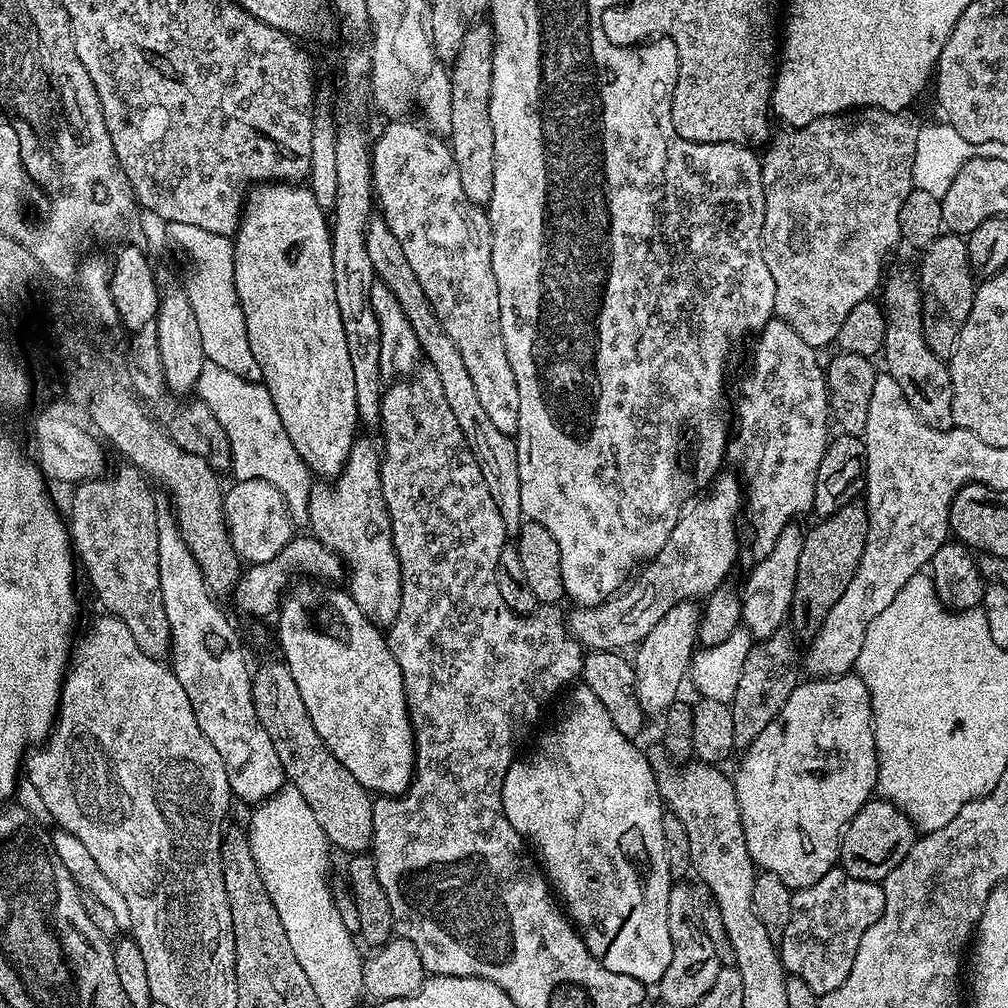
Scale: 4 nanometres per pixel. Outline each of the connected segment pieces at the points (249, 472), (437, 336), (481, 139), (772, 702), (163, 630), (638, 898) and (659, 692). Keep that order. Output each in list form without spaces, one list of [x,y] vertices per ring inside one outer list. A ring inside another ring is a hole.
[[[205,361],[194,392],[197,399],[214,412],[229,438],[233,477],[236,480],[270,482],[287,502],[293,525],[307,525],[312,474],[290,442],[268,388],[259,381],[240,378],[222,366]]]
[[[376,214],[369,219],[364,237],[366,254],[370,254],[373,273],[391,290],[394,298],[398,298],[398,306],[402,306],[402,314],[406,314],[406,322],[410,322],[418,338],[423,359],[432,368],[438,370],[446,403],[454,413],[454,418],[478,462],[478,470],[482,470],[482,478],[490,490],[490,498],[494,498],[494,506],[498,506],[498,514],[502,514],[502,522],[506,530],[509,534],[519,532],[525,515],[522,510],[522,482],[518,482],[518,454],[515,439],[502,434],[502,430],[498,430],[498,426],[490,422],[478,398],[478,389],[474,387],[474,381],[466,371],[466,362],[462,362],[462,354],[458,354],[458,346],[454,346],[454,338],[446,334],[434,306],[430,306],[418,278],[414,278],[414,270],[410,270],[410,262],[406,262],[406,254],[398,238],[390,234],[390,226],[386,226],[383,216]]]
[[[491,23],[469,24],[456,59],[450,64],[452,78],[450,130],[446,143],[452,150],[454,166],[458,166],[458,179],[462,181],[462,190],[466,190],[466,198],[470,198],[470,202],[481,206],[487,206],[494,194],[494,126],[490,126],[490,82],[492,81],[492,59],[495,45],[496,35],[492,33]]]
[[[782,627],[770,638],[757,640],[746,654],[746,662],[742,662],[742,675],[738,678],[738,690],[734,690],[731,702],[734,718],[734,742],[736,748],[748,748],[770,722],[786,706],[790,694],[802,676],[802,652],[798,641],[787,627]],[[801,672],[801,676],[800,676]],[[800,676],[800,677],[799,677]]]
[[[123,466],[117,472],[109,471],[107,475],[98,480],[83,480],[75,485],[76,493],[72,496],[72,520],[67,521],[68,531],[72,537],[72,545],[75,555],[78,557],[79,563],[82,565],[82,572],[88,575],[88,580],[92,583],[92,588],[96,591],[96,596],[100,599],[101,609],[107,610],[111,615],[118,617],[122,622],[126,622],[126,630],[130,630],[130,634],[134,638],[134,642],[138,642],[138,646],[142,646],[142,650],[148,656],[164,658],[170,652],[170,629],[166,622],[166,610],[162,602],[162,590],[160,589],[160,571],[158,570],[158,526],[156,525],[156,498],[157,493],[148,489],[149,481],[146,479],[145,473],[139,468],[131,466]]]
[[[580,682],[571,689],[571,692],[572,697],[568,700],[568,709],[565,710],[564,717],[557,722],[556,728],[550,729],[541,738],[540,745],[529,756],[521,755],[513,760],[512,765],[506,770],[506,778],[502,782],[500,791],[502,810],[506,814],[510,826],[514,826],[514,830],[518,830],[520,837],[534,849],[535,855],[548,877],[549,885],[554,889],[568,919],[572,921],[576,931],[584,939],[588,953],[599,964],[606,966],[606,970],[610,970],[614,974],[630,974],[630,978],[638,978],[638,982],[642,982],[646,986],[656,986],[666,974],[666,966],[670,966],[670,954],[672,953],[670,922],[666,914],[666,906],[674,879],[667,862],[666,839],[663,838],[666,808],[661,801],[660,791],[654,778],[654,770],[650,766],[645,749],[643,747],[640,749],[636,742],[633,742],[626,734],[622,734],[622,730],[618,730],[618,726],[614,726],[610,714],[606,714],[606,706],[602,706],[602,702],[598,702],[594,690],[590,690]]]
[[[692,602],[674,606],[674,610],[668,611],[658,626],[654,626],[654,630],[650,630],[650,634],[646,634],[644,641],[635,649],[636,693],[645,717],[659,717],[681,695],[680,687],[686,684],[692,658],[698,648],[702,612],[696,606]]]

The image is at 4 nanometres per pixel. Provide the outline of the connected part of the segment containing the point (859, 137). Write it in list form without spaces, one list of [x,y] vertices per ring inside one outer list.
[[[861,108],[849,110],[838,116],[823,116],[817,120],[811,120],[806,126],[791,130],[780,130],[771,137],[767,145],[768,153],[763,153],[760,169],[762,170],[762,182],[764,183],[764,229],[762,230],[762,254],[766,267],[770,270],[770,278],[774,278],[774,306],[775,315],[784,320],[810,347],[823,350],[827,344],[831,345],[836,339],[838,330],[842,330],[842,322],[846,322],[846,314],[858,306],[858,302],[869,299],[872,291],[879,289],[882,277],[886,272],[884,259],[888,251],[895,244],[901,243],[900,227],[898,226],[898,214],[902,210],[902,202],[912,192],[913,183],[911,170],[914,168],[915,147],[918,146],[918,134],[921,125],[912,117],[911,111],[887,112],[881,108]]]

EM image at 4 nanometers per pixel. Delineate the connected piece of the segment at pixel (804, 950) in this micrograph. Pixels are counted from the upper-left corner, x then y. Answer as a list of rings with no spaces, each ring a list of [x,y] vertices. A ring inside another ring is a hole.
[[[839,866],[818,878],[814,886],[795,889],[790,902],[790,922],[783,931],[783,938],[778,942],[784,971],[802,978],[802,982],[806,982],[806,986],[810,986],[810,990],[814,990],[817,997],[825,996],[830,990],[838,990],[838,986],[846,982],[850,966],[854,966],[854,954],[858,954],[858,942],[862,942],[862,934],[869,932],[883,913],[883,887],[877,882],[850,878],[850,874],[846,874]]]

